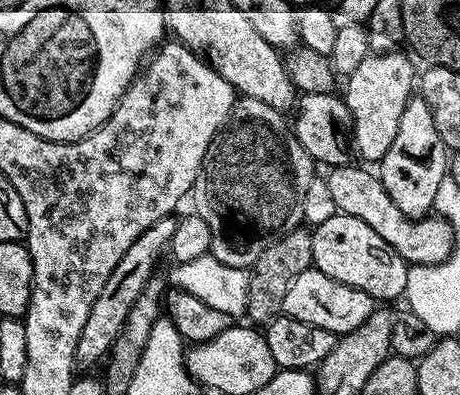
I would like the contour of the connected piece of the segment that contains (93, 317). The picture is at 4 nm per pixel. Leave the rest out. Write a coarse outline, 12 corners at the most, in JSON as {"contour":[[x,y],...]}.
{"contour":[[162,217],[121,255],[77,338],[87,371],[123,336],[173,239]]}

